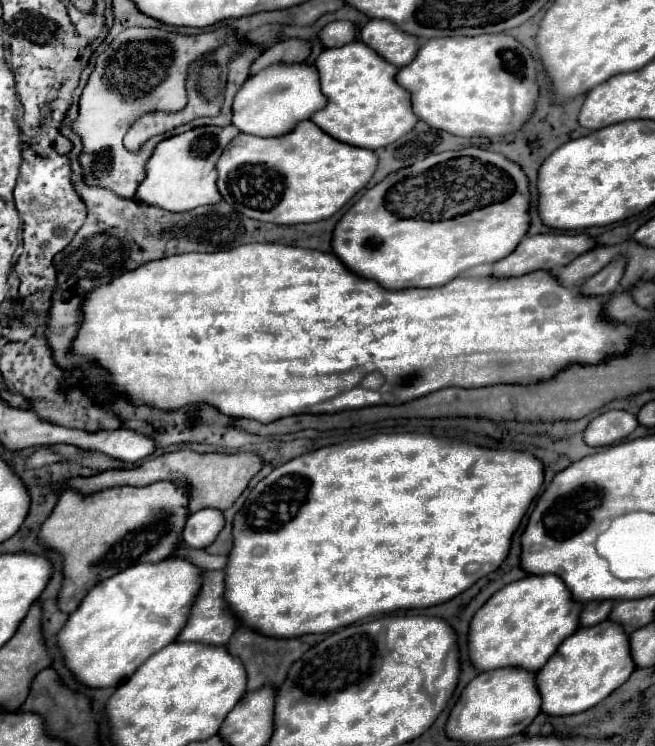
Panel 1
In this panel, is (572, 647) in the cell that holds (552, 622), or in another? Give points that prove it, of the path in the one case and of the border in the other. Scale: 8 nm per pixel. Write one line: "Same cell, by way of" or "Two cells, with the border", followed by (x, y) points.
Two cells, with the border (536, 672), (542, 669), (550, 660), (550, 657), (554, 655), (555, 650), (558, 650), (558, 647), (579, 628)

